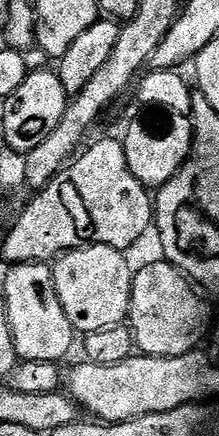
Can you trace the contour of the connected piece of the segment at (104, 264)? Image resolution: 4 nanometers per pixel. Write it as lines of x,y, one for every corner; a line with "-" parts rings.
89,244
65,252
55,261
52,269
54,286
58,290
62,310
66,310
66,318
70,318
77,333
106,330
127,321
132,301
134,268
133,265
128,265
124,256
127,255
119,248
111,248
105,244

